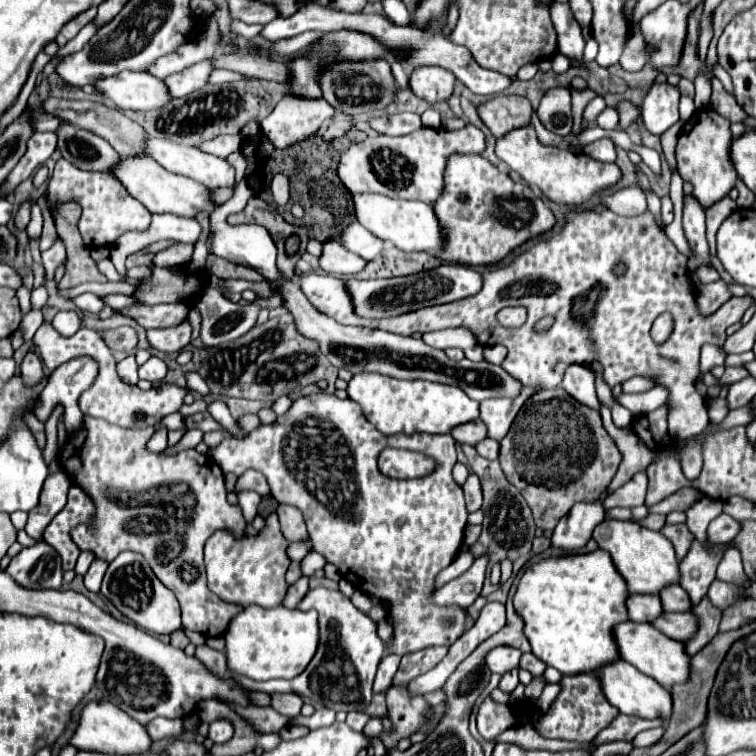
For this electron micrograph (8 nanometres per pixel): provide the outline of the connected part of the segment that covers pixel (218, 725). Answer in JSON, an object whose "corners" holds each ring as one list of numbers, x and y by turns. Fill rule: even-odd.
{"corners":[[219,719,219,721,211,723,211,727,209,727,209,739,213,743,221,745,221,743,227,743,231,737,233,737,233,725,229,721]]}

